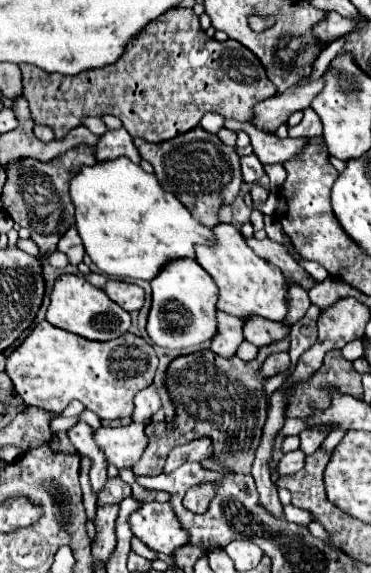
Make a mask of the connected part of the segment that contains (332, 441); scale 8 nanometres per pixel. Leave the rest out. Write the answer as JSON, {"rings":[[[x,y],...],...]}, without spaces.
{"rings":[[[334,429],[332,430],[325,441],[323,442],[321,448],[327,451],[333,451],[334,448],[340,443],[342,438],[344,437],[346,431],[342,429]]]}

